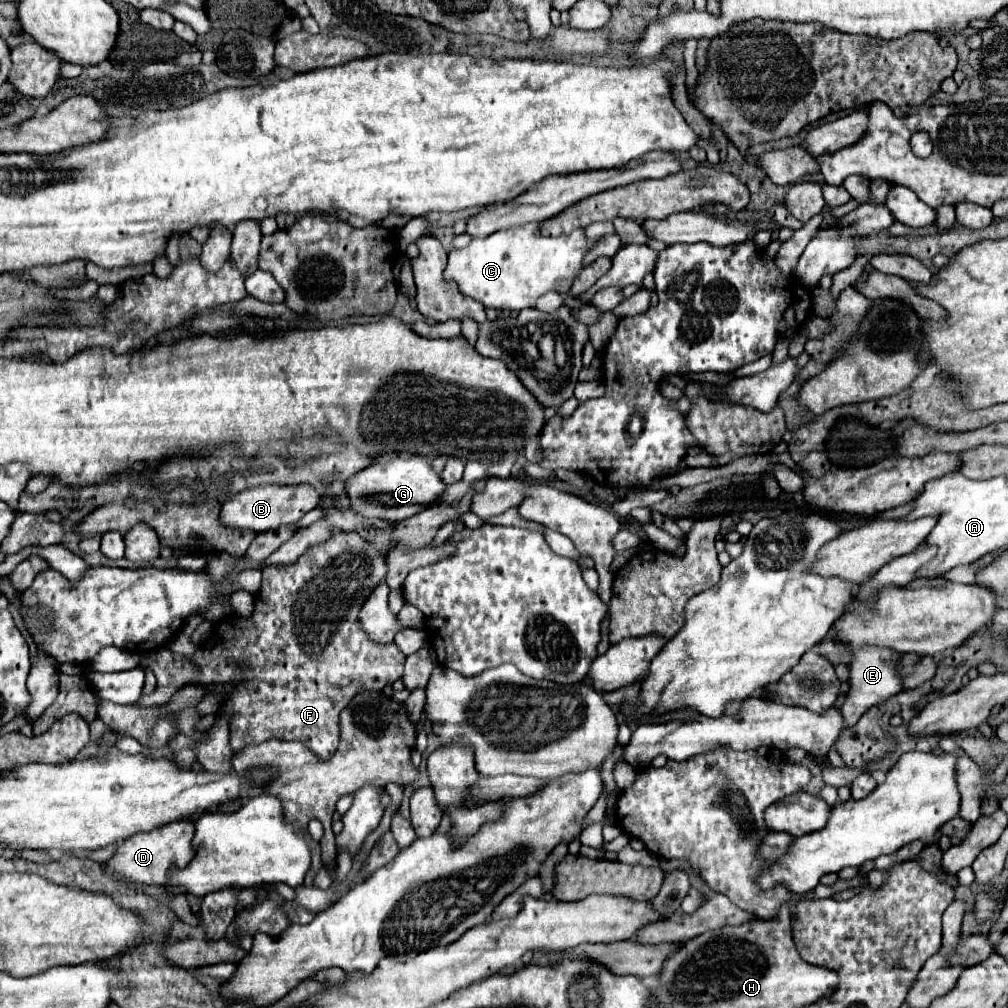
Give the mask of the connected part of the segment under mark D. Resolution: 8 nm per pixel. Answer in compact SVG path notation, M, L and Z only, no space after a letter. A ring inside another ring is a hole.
M173 821L153 831L131 835L121 845L117 845L117 851L107 861L105 873L113 879L121 877L125 881L141 883L141 885L165 885L167 871L173 865L183 869L193 859L193 847L191 847L193 833L195 833L195 827L191 821Z

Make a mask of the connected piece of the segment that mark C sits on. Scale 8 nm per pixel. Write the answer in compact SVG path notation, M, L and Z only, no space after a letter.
M521 225L497 231L485 239L473 239L463 249L449 253L445 267L445 281L457 283L457 289L481 301L485 307L503 311L521 311L535 305L535 301L555 289L555 283L567 277L579 277L583 269L583 257L591 251L587 247L585 231L575 229L569 235L543 237L533 231L537 225Z

